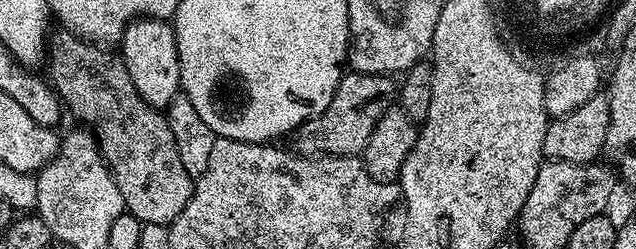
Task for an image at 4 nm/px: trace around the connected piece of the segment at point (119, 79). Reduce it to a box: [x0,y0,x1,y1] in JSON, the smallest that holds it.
[48,34,195,223]

